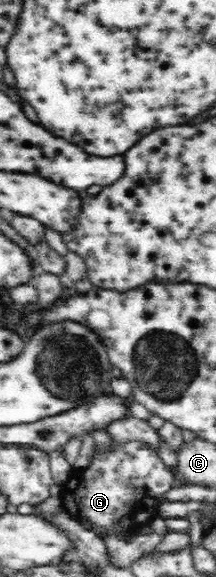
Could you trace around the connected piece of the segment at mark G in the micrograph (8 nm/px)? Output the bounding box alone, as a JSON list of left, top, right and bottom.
[61,438,183,540]

